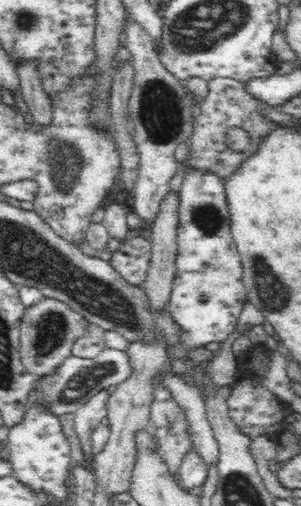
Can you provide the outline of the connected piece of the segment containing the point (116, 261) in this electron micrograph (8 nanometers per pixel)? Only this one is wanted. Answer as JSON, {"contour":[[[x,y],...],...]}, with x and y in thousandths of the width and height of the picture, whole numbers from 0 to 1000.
{"contour":[[[482,464],[442,468],[422,476],[402,476],[362,520],[402,540],[415,553],[462,563],[485,545],[498,494],[502,480]]]}

